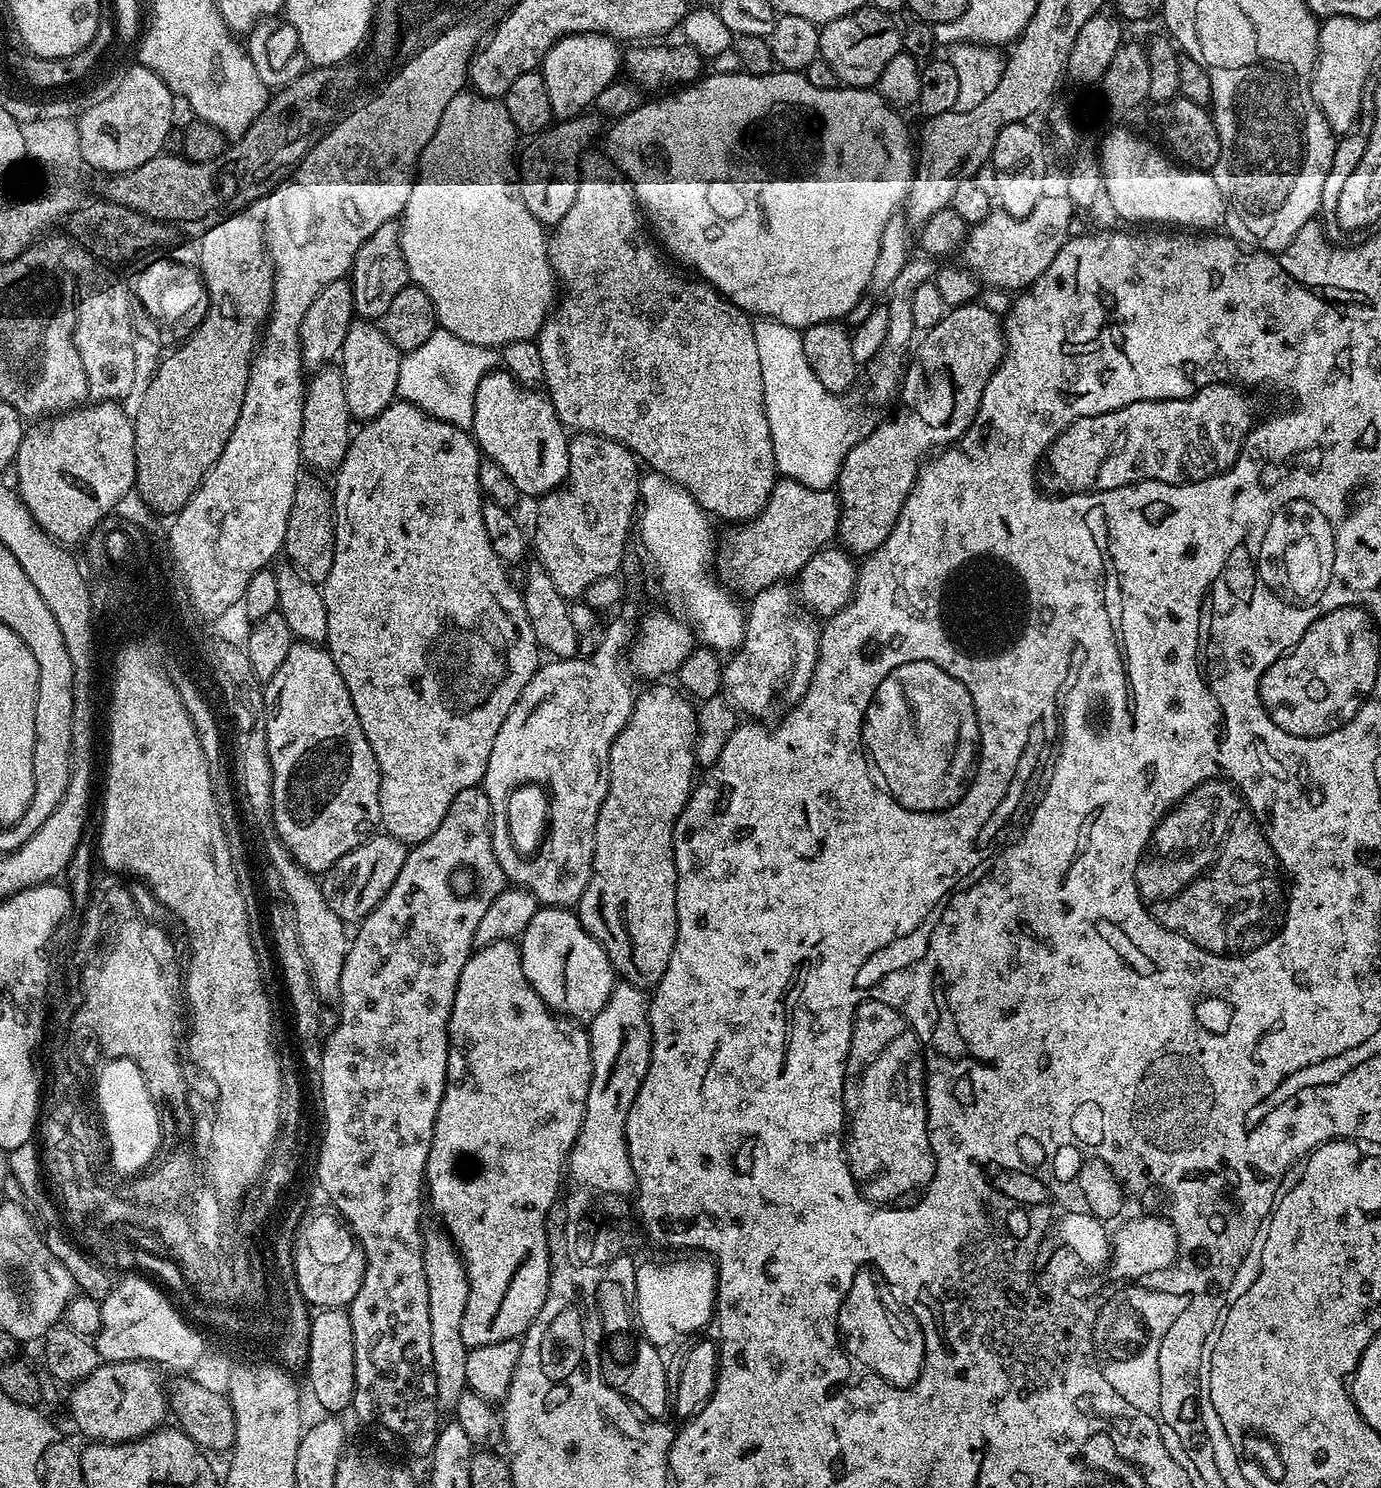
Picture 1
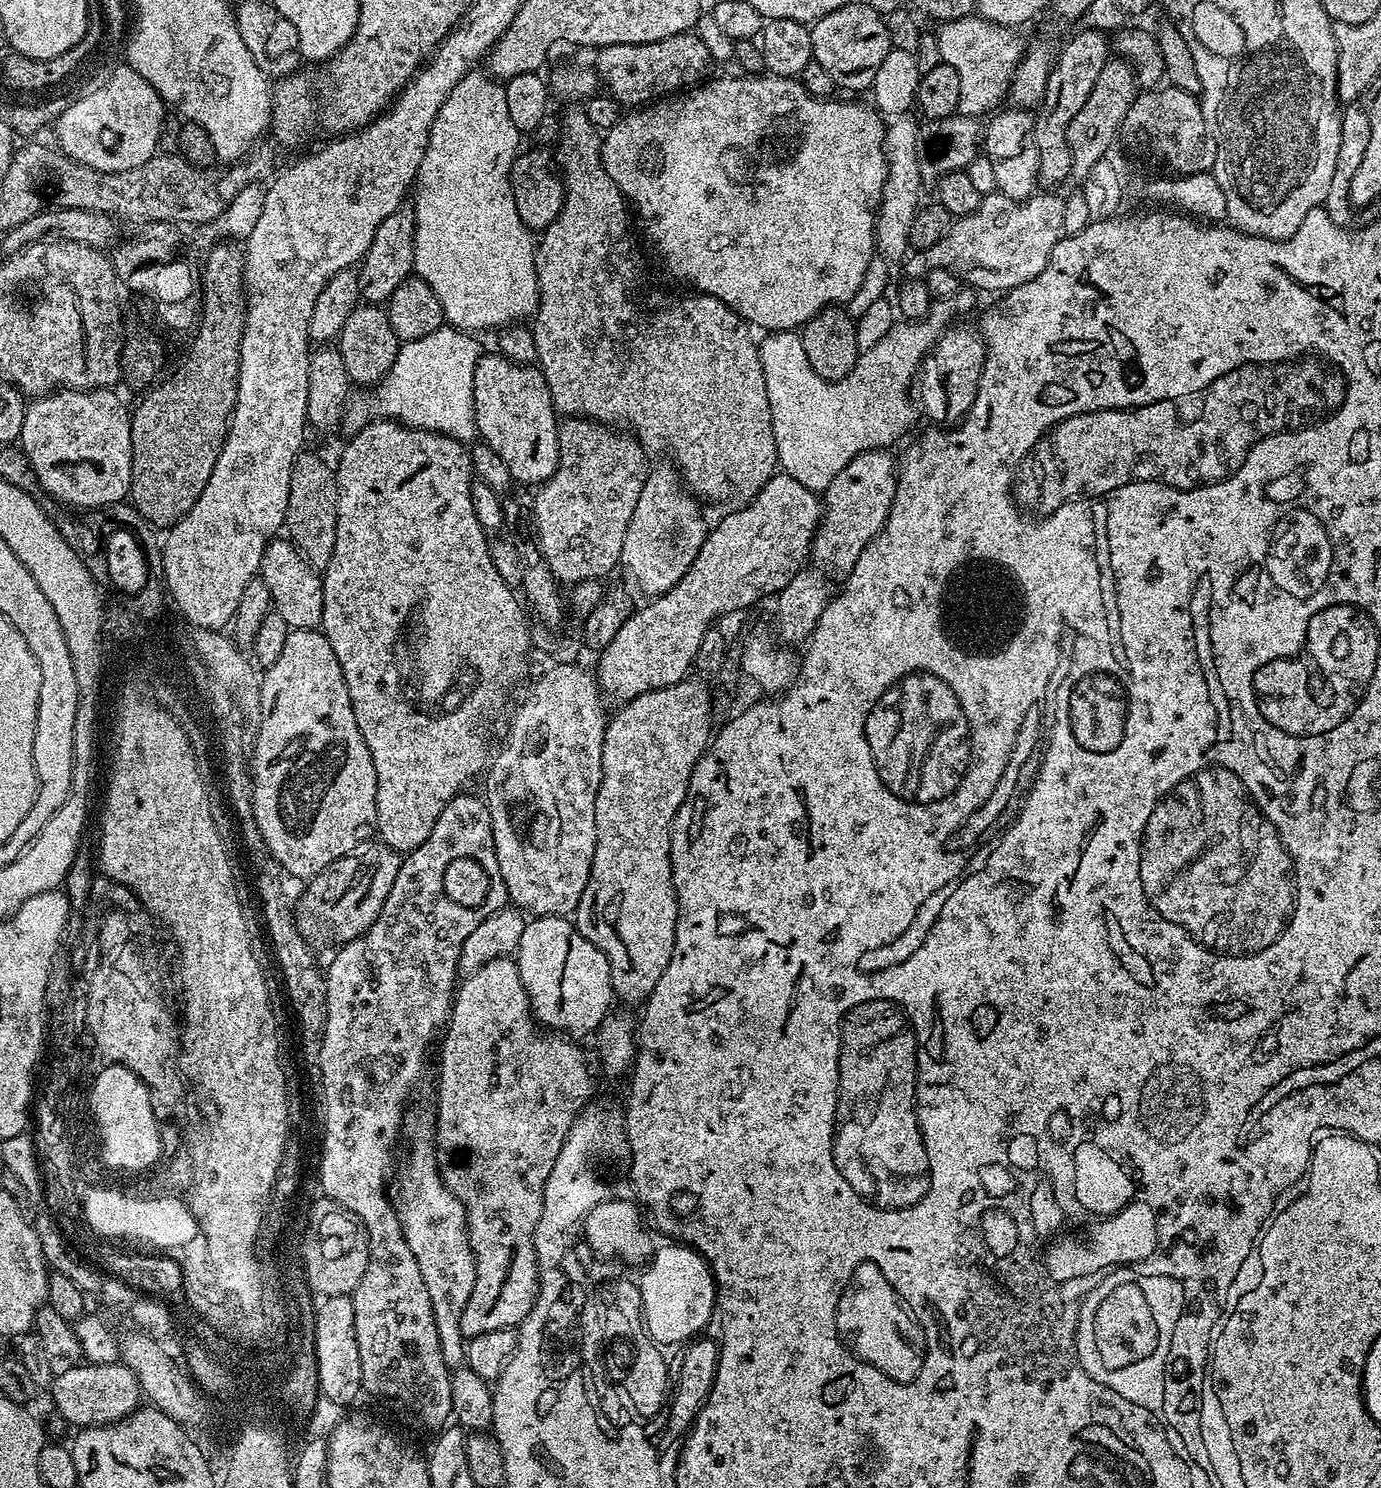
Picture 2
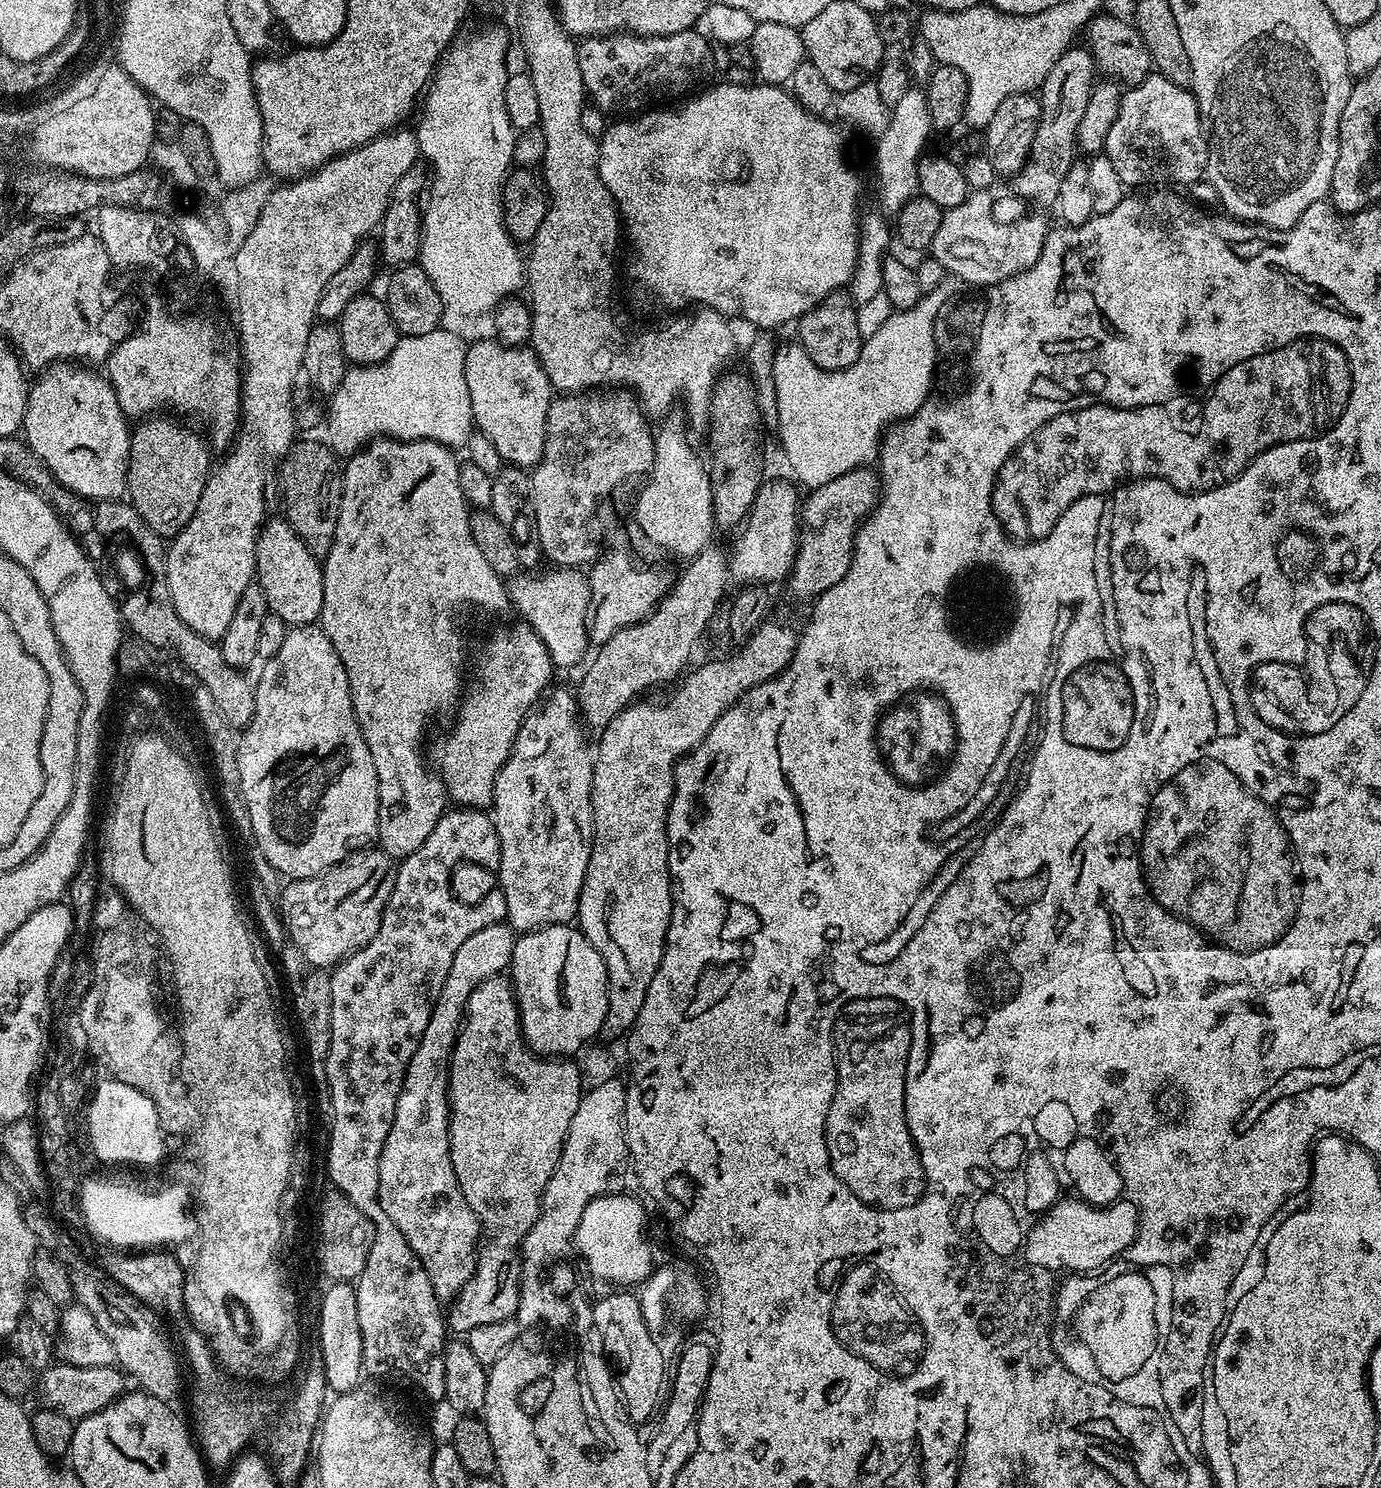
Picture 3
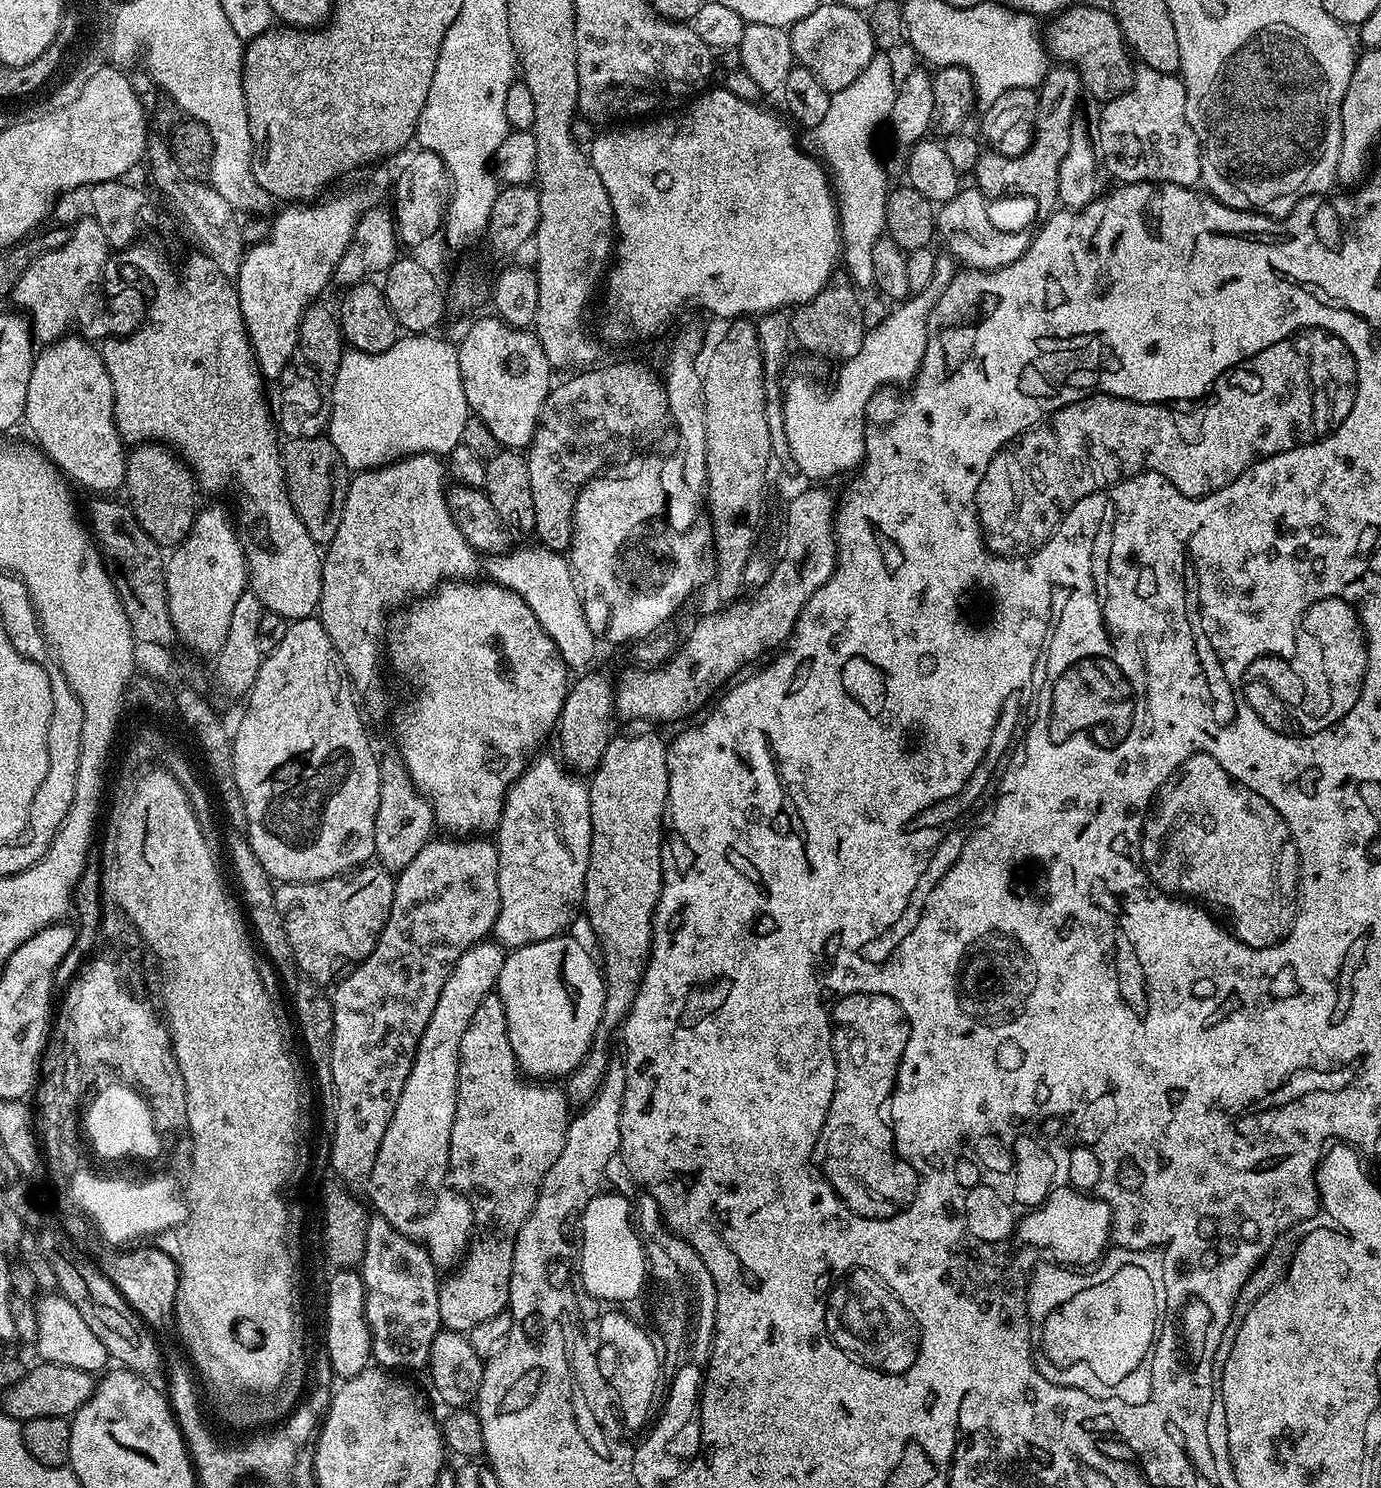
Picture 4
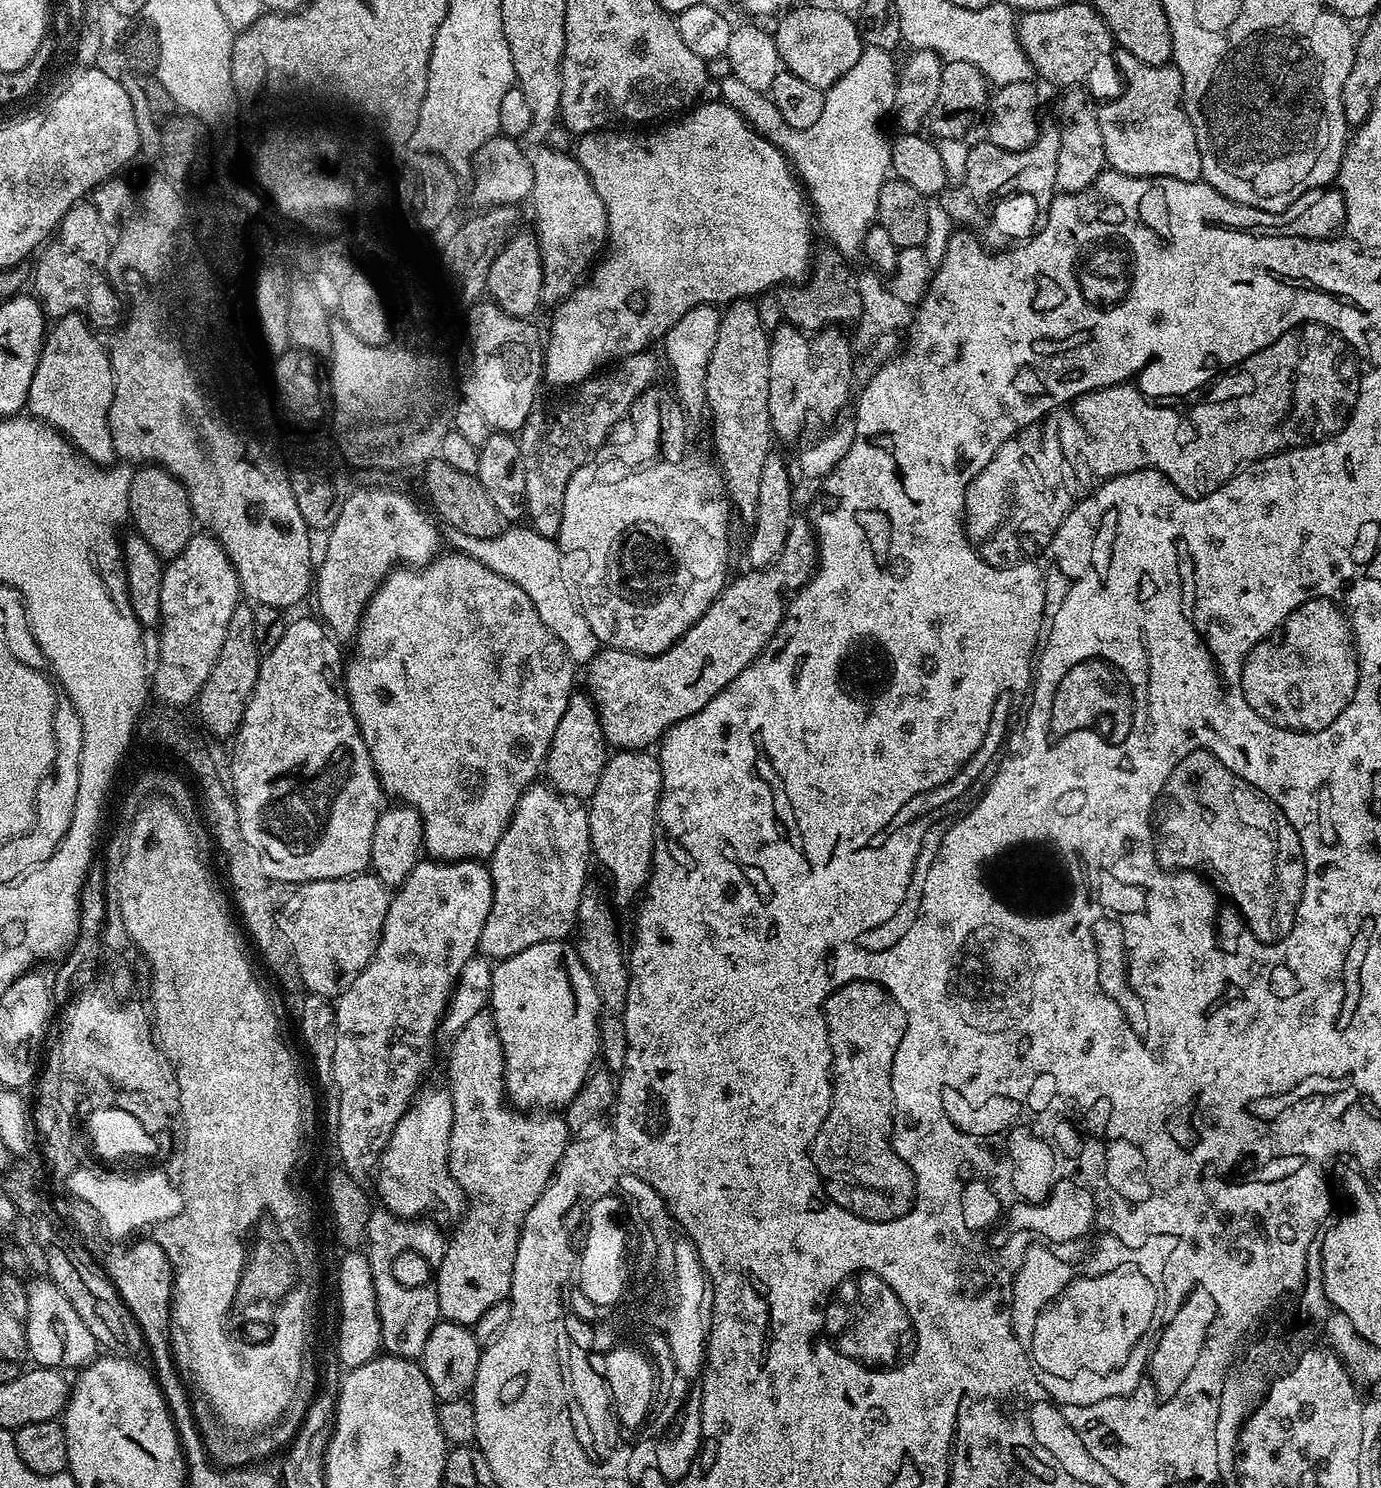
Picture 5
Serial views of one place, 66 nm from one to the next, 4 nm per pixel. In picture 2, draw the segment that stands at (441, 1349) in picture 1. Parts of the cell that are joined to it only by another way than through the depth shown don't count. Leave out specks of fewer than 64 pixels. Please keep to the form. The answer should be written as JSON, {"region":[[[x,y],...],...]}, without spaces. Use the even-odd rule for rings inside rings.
{"region":[[[420,1124],[412,1132],[412,1149],[404,1160],[404,1165],[396,1172],[396,1189],[390,1193],[406,1242],[418,1261],[418,1270],[426,1290],[430,1294],[430,1306],[434,1306],[434,1326],[438,1326],[438,1346],[442,1346],[442,1358],[449,1370],[455,1370],[464,1364],[466,1338],[462,1334],[462,1314],[470,1294],[474,1294],[476,1281],[476,1256],[472,1253],[472,1243],[468,1237],[468,1215],[464,1204],[444,1184],[440,1176],[440,1165],[436,1162],[436,1145],[431,1127]]]}

